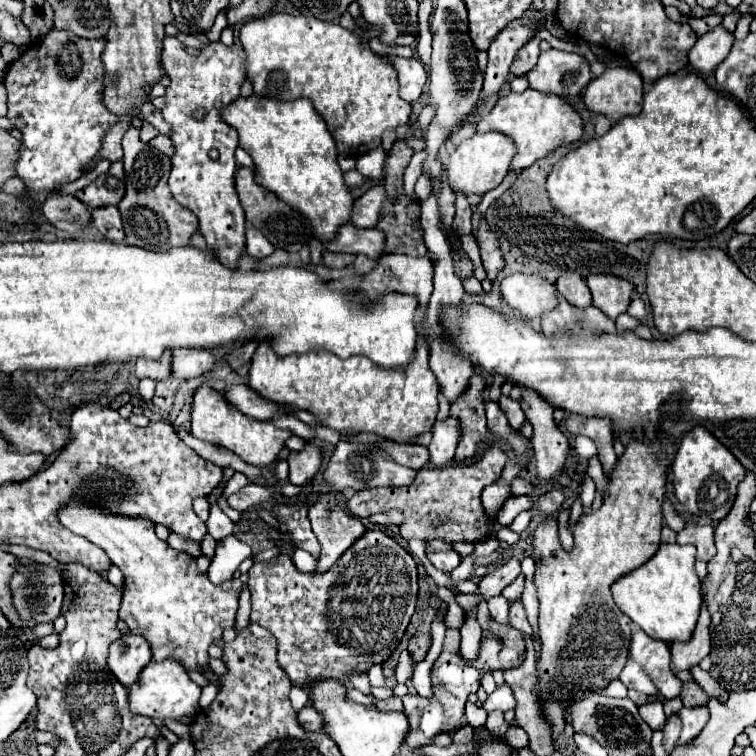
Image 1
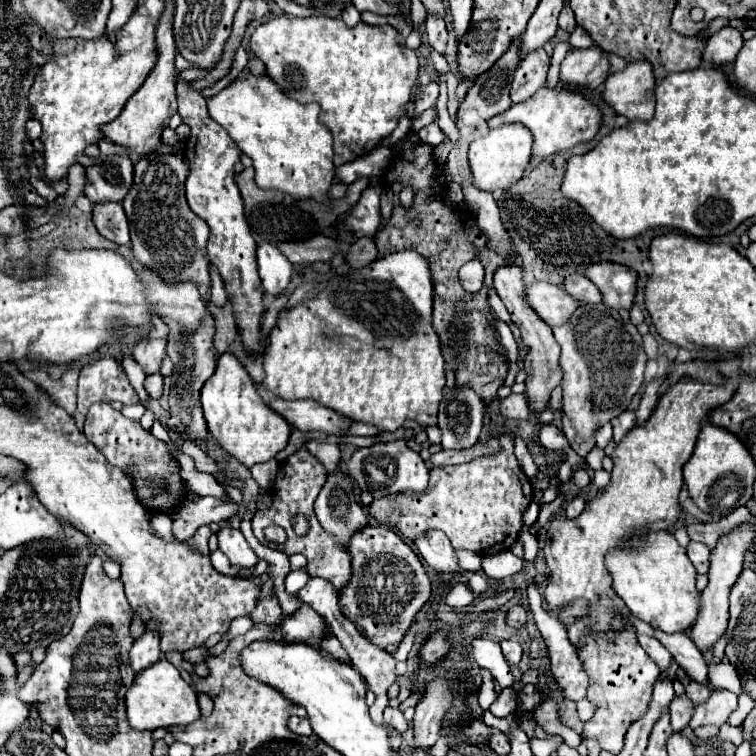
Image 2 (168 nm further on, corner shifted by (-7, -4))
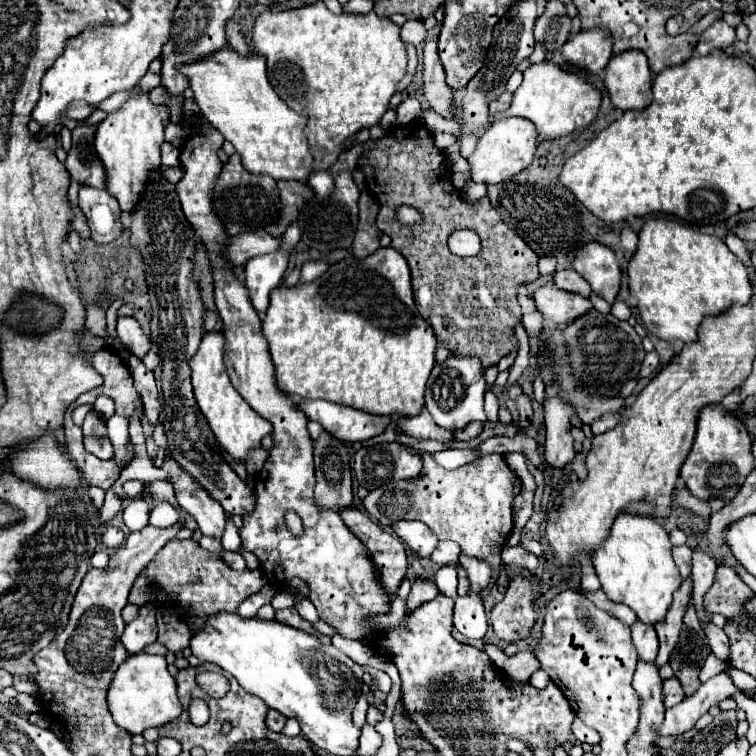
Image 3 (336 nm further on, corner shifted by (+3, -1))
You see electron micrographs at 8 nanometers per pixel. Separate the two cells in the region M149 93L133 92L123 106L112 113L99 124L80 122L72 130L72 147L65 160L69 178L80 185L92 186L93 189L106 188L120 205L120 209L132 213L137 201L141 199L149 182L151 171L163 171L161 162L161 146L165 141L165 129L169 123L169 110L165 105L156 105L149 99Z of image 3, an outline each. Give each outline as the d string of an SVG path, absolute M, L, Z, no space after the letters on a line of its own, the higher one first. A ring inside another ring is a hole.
M134 91L121 108L109 113L104 121L99 122L97 132L95 132L95 149L107 174L105 188L109 190L111 196L118 200L120 209L127 213L132 213L137 201L141 199L146 183L149 182L150 172L162 172L164 170L161 162L161 146L165 141L165 129L167 123L169 123L169 110L165 105L156 105L151 102L148 96L149 93Z
M80 122L72 130L72 147L65 160L69 178L93 189L105 188L107 174L95 149L95 132L99 124Z

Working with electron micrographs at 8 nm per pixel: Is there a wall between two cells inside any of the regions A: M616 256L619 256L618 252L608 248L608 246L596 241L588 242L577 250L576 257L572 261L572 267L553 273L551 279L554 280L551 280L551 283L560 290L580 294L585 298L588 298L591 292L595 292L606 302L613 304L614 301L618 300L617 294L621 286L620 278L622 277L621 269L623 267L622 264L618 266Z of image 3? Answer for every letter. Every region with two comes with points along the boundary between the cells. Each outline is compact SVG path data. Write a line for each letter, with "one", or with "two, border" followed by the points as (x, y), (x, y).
A: two, border (572, 267), (585, 279), (593, 291)

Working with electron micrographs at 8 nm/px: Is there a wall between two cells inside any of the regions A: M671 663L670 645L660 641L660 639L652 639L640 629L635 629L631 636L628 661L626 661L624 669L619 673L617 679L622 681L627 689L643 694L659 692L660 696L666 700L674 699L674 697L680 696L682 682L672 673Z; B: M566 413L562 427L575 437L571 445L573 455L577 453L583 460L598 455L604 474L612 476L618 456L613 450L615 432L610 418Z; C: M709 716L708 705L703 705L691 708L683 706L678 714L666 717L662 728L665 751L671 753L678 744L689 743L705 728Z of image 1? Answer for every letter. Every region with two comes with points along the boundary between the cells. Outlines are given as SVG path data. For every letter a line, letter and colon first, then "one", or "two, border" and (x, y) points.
A: two, border (628, 658), (633, 658), (643, 667), (657, 691)
B: two, border (575, 437), (577, 435), (589, 437), (595, 444), (597, 454)
C: two, border (679, 714), (681, 729), (677, 740), (678, 743)

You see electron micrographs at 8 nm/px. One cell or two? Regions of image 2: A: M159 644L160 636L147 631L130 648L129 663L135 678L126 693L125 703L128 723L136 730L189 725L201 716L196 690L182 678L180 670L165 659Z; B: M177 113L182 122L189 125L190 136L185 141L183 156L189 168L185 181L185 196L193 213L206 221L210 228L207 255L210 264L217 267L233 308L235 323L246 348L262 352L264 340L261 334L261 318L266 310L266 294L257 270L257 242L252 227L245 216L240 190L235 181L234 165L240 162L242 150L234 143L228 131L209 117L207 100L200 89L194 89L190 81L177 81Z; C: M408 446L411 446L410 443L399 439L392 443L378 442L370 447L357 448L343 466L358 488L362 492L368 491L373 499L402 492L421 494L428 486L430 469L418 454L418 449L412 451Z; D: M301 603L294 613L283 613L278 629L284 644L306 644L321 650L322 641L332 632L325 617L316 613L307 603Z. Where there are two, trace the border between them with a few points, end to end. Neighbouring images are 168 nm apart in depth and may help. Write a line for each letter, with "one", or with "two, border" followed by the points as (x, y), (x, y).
A: two, border (163, 657), (149, 666), (135, 674)
B: one
C: one
D: one

